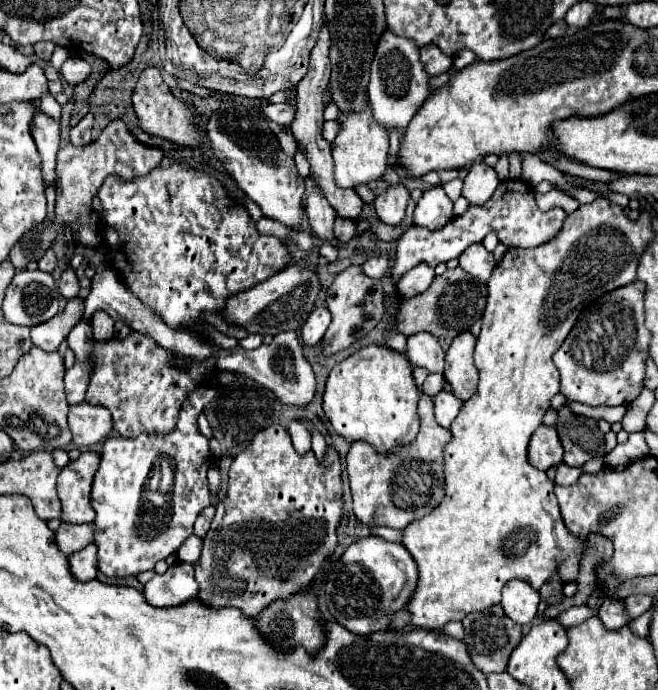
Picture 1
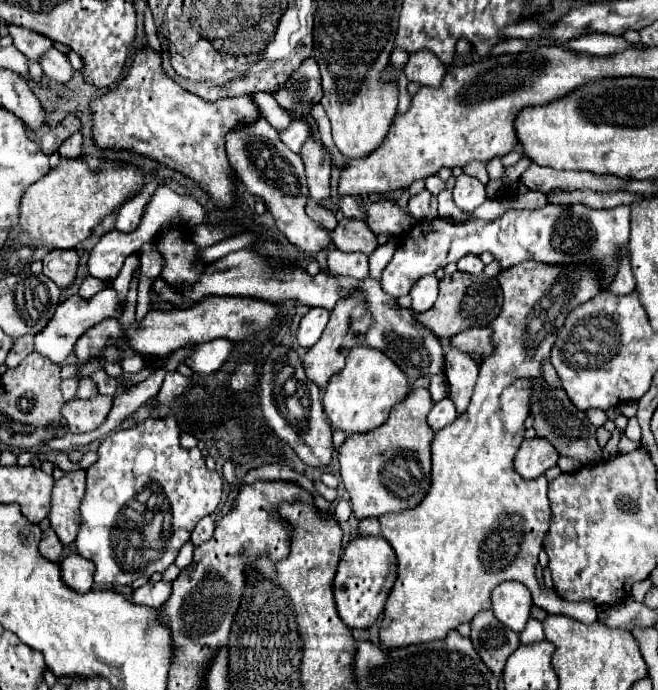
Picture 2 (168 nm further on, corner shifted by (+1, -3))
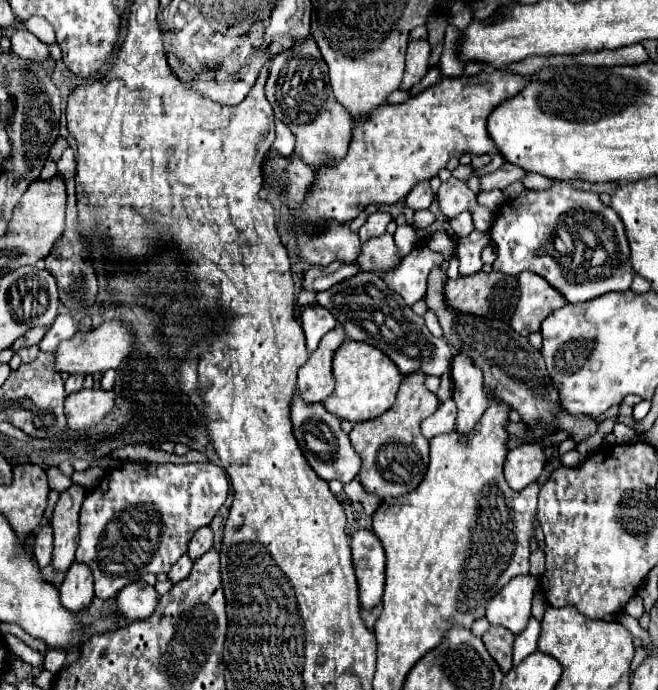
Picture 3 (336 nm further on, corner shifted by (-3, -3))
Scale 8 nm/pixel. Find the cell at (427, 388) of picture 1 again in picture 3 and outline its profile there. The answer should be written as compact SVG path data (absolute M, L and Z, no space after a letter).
M443 374L443 376L441 376L441 386L439 386L439 390L437 390L437 398L439 398L441 402L445 402L445 400L451 398L451 376L449 376L449 374Z

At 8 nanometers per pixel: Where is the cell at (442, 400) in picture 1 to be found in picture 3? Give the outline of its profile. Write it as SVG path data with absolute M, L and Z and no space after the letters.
M453 400L441 402L437 412L431 414L427 420L423 420L423 424L421 424L423 436L433 438L437 434L445 434L445 432L455 430L455 414L457 414L457 408L455 408Z

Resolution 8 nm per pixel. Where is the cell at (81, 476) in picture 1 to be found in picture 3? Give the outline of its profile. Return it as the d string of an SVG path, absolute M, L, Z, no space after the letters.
M71 484L61 492L51 526L55 534L55 550L53 550L53 566L61 572L67 572L75 560L75 548L79 542L79 508L85 500L85 488L79 484Z

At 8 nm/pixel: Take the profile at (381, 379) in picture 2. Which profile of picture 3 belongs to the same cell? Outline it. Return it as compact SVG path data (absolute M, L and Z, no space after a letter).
M347 340L343 348L335 352L333 374L337 384L333 394L325 400L325 408L339 420L349 420L349 422L373 420L379 418L383 412L387 412L393 406L395 394L403 380L399 368L395 368L395 364L381 350L353 340Z

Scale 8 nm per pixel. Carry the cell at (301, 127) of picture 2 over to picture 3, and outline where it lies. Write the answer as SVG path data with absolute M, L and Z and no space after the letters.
M275 120L275 124L277 124L277 136L275 136L273 148L275 148L277 152L285 154L285 156L287 156L287 154L291 156L293 144L295 144L295 136L293 136L293 132L291 132L281 120Z

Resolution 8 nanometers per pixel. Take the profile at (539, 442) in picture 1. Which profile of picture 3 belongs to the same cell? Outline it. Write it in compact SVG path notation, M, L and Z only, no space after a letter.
M521 444L507 454L505 460L505 480L513 490L523 490L527 484L535 482L547 464L547 456L541 444Z

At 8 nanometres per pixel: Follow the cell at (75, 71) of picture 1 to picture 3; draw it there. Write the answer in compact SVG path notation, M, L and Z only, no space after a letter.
M19 22L13 24L13 26L7 26L7 28L1 28L3 34L7 38L11 38L11 48L17 56L21 58L27 58L27 60L35 60L35 62L41 62L41 64L47 64L51 60L51 54L49 54L49 44L41 42L39 38L35 38L31 32L19 28Z

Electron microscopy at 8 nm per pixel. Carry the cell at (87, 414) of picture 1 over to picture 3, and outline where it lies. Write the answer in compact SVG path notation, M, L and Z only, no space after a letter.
M79 390L65 400L67 424L71 430L89 430L99 424L113 408L117 392L111 390Z

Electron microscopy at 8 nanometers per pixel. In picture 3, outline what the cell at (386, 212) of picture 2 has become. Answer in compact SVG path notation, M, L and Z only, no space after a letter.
M377 210L377 212L373 212L369 218L367 218L367 222L359 228L359 238L365 242L367 238L373 238L373 236L383 236L385 234L385 228L387 228L387 224L393 220L393 216L389 214L389 212L381 212L381 210Z

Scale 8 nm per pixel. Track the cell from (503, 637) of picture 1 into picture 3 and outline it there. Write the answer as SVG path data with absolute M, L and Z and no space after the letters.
M491 626L483 634L483 644L491 658L499 664L503 672L511 670L511 652L513 652L513 634L503 626Z

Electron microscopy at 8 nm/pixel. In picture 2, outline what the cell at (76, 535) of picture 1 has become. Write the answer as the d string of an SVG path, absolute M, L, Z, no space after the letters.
M47 528L39 540L39 554L51 562L57 562L59 556L63 552L63 544L61 540L55 536L53 528Z

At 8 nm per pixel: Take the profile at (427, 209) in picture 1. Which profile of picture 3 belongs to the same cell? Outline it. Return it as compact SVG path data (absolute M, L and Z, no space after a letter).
M419 182L409 194L407 194L407 204L411 210L423 210L429 208L433 200L433 192L429 188L429 182Z

